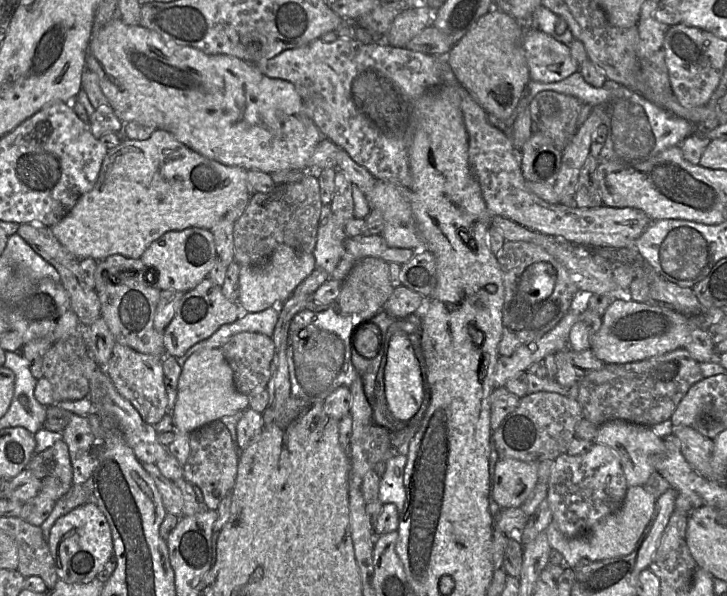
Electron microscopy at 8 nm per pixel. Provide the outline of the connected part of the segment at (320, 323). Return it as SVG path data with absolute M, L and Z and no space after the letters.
M334 305L319 312L304 309L293 317L286 350L291 396L310 402L324 402L338 387L351 386L358 376L351 361L351 339L360 327L358 323L363 320L338 312Z

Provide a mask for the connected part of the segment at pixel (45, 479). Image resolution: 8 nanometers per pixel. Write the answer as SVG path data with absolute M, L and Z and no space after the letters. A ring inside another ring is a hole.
M63 439L34 454L26 468L40 480L40 491L55 501L66 494L73 485L73 469L68 446Z

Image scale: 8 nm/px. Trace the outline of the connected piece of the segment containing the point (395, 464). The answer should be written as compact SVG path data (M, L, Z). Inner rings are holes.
M400 454L390 457L386 462L386 470L381 476L378 499L384 505L393 503L396 505L401 518L406 492L404 487L404 470L407 455Z

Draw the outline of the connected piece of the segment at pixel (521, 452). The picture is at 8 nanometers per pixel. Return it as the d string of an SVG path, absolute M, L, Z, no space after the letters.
M535 392L520 398L519 405L493 431L493 440L499 458L513 458L524 462L554 461L559 455L566 454L575 437L576 425L584 418L583 410L577 399L569 398L555 392Z

